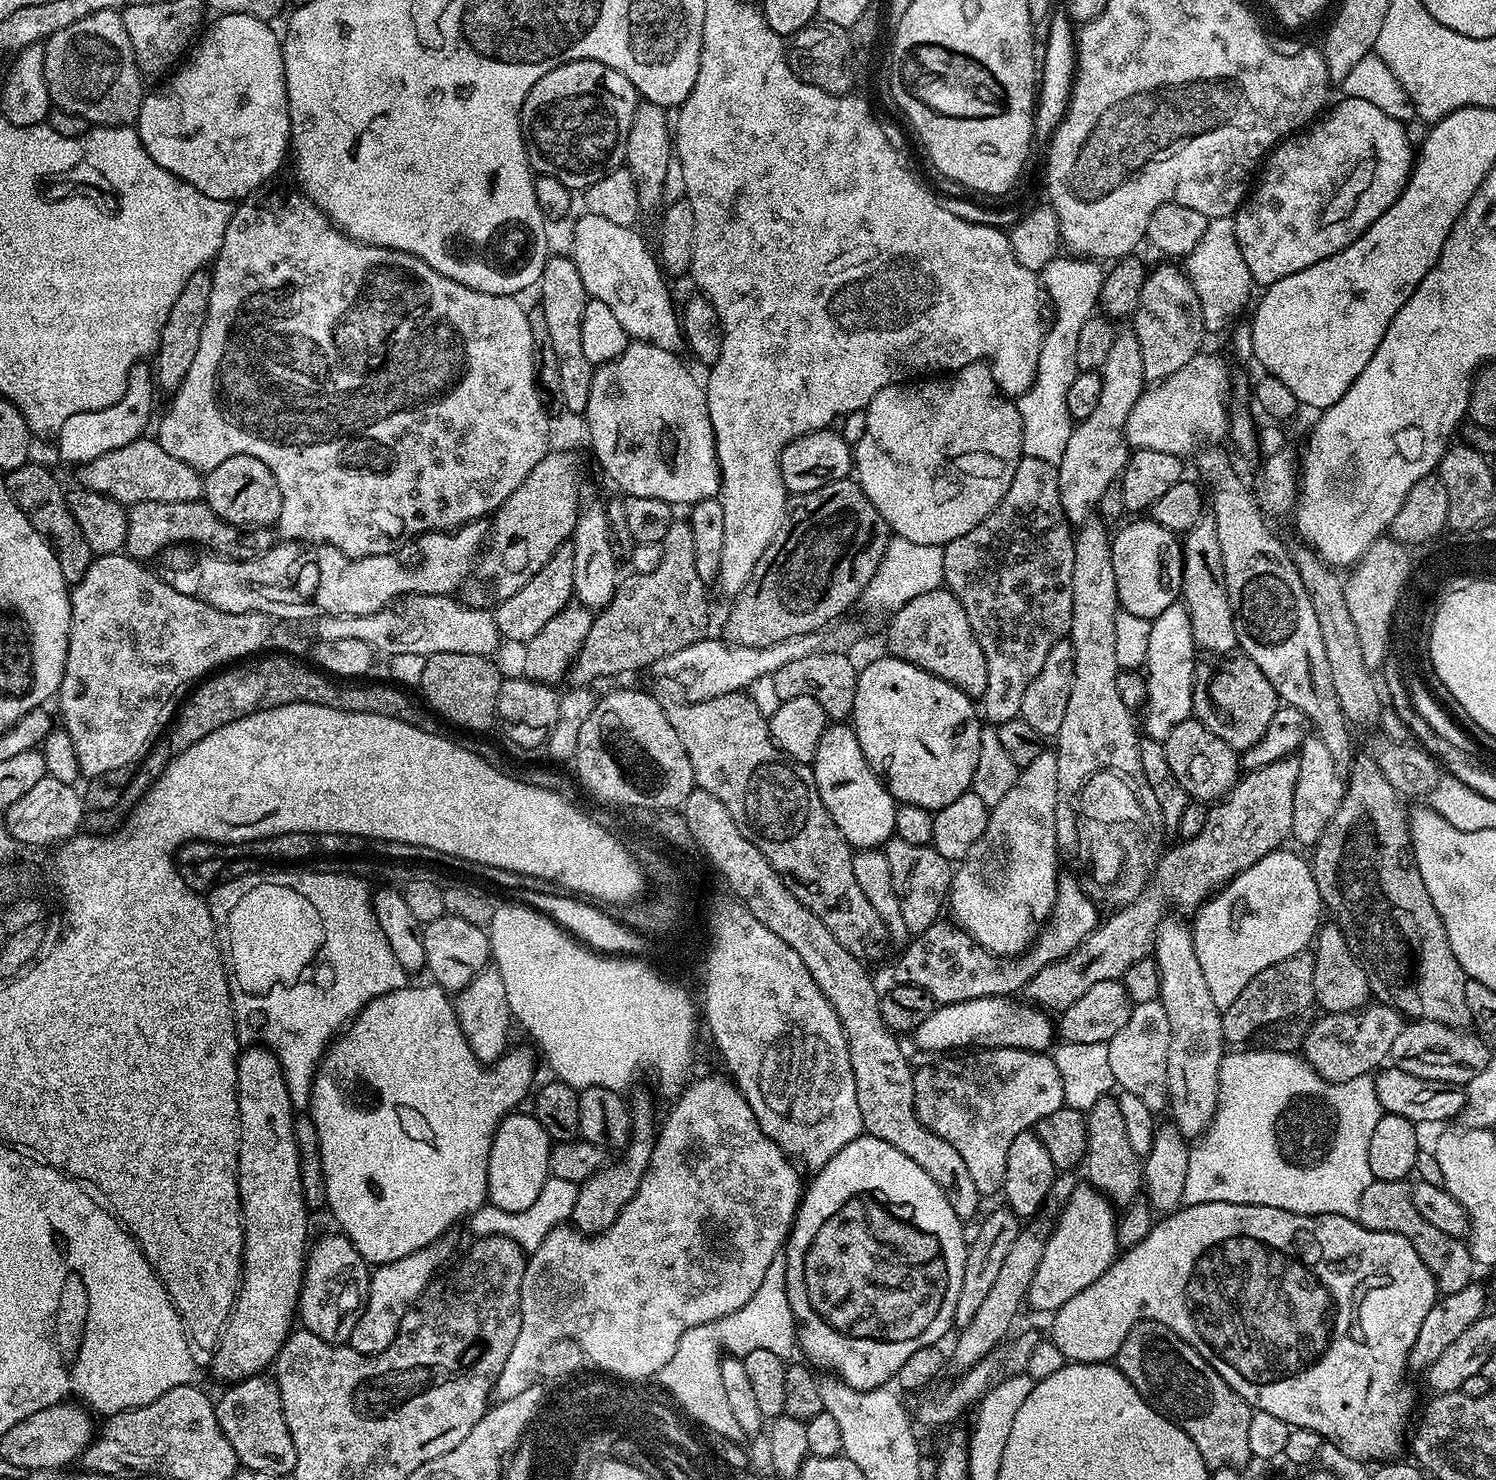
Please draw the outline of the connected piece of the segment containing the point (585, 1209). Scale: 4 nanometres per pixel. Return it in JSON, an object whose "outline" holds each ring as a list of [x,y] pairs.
{"outline":[[[640,1092],[631,1097],[630,1111],[632,1114],[632,1137],[628,1145],[619,1153],[616,1165],[605,1166],[594,1173],[589,1180],[579,1185],[577,1202],[574,1204],[571,1223],[585,1236],[594,1236],[597,1232],[604,1232],[622,1214],[622,1210],[634,1198],[638,1186],[642,1182],[644,1172],[648,1169],[650,1158],[654,1154],[656,1134],[658,1131],[658,1116],[652,1109],[652,1100],[646,1093]]]}

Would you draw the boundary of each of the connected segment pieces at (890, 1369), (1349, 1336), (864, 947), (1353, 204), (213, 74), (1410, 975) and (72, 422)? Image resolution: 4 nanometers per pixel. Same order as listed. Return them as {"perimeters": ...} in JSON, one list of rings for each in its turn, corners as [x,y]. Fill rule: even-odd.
{"perimeters":[[[[867,1134],[860,1135],[854,1142],[842,1146],[842,1150],[838,1150],[838,1154],[834,1154],[834,1158],[830,1158],[830,1162],[826,1162],[826,1166],[818,1169],[813,1176],[816,1177],[809,1184],[807,1181],[806,1187],[803,1189],[800,1197],[800,1207],[796,1209],[796,1217],[792,1223],[792,1230],[788,1233],[786,1247],[782,1252],[782,1255],[786,1258],[786,1294],[790,1298],[790,1310],[792,1311],[792,1315],[795,1316],[798,1325],[798,1348],[801,1353],[805,1352],[809,1356],[807,1359],[817,1369],[828,1368],[824,1370],[835,1374],[842,1383],[849,1384],[854,1390],[883,1388],[895,1377],[898,1366],[902,1366],[902,1362],[906,1362],[906,1358],[910,1358],[910,1354],[916,1353],[917,1350],[922,1350],[922,1346],[939,1345],[941,1343],[940,1339],[948,1331],[953,1331],[954,1306],[958,1303],[958,1290],[962,1290],[962,1270],[966,1266],[966,1254],[968,1253],[966,1236],[964,1240],[965,1225],[958,1218],[958,1214],[954,1214],[954,1209],[950,1206],[950,1202],[946,1202],[946,1194],[942,1194],[938,1182],[934,1182],[934,1178],[930,1178],[930,1174],[926,1174],[926,1170],[922,1170],[922,1166],[917,1166],[911,1158],[906,1158],[906,1154],[902,1154],[902,1150],[894,1150],[894,1146],[890,1146],[890,1142],[882,1142],[882,1138],[874,1138]]],[[[1206,1202],[1205,1204],[1189,1204],[1181,1206],[1175,1212],[1153,1223],[1152,1229],[1137,1245],[1123,1249],[1112,1261],[1112,1265],[1098,1278],[1098,1282],[1090,1282],[1086,1290],[1074,1294],[1070,1302],[1054,1312],[1051,1317],[1052,1332],[1050,1339],[1058,1350],[1062,1350],[1065,1361],[1077,1364],[1102,1364],[1115,1361],[1122,1342],[1126,1342],[1126,1334],[1134,1330],[1140,1320],[1153,1320],[1178,1334],[1214,1369],[1230,1387],[1239,1394],[1253,1410],[1274,1414],[1274,1418],[1282,1418],[1292,1428],[1314,1430],[1325,1441],[1333,1440],[1352,1460],[1370,1460],[1374,1456],[1380,1458],[1396,1458],[1406,1448],[1406,1432],[1408,1415],[1412,1412],[1412,1396],[1404,1389],[1404,1372],[1409,1371],[1408,1355],[1414,1346],[1414,1338],[1418,1338],[1418,1329],[1422,1326],[1426,1314],[1430,1314],[1430,1306],[1438,1299],[1438,1289],[1434,1274],[1426,1270],[1426,1262],[1418,1258],[1418,1250],[1402,1238],[1402,1234],[1390,1234],[1378,1230],[1366,1230],[1355,1218],[1338,1214],[1322,1214],[1321,1216],[1303,1216],[1297,1212],[1278,1210],[1274,1206],[1258,1206],[1257,1204],[1235,1204],[1234,1202]]],[[[744,692],[722,694],[718,698],[683,702],[667,709],[670,726],[678,734],[682,746],[686,746],[686,754],[690,758],[690,766],[694,770],[695,787],[714,794],[726,810],[730,810],[730,818],[738,822],[738,830],[762,850],[762,854],[774,866],[777,874],[784,879],[788,889],[822,922],[826,930],[850,950],[859,960],[871,962],[884,956],[884,947],[890,944],[888,928],[878,918],[878,910],[870,906],[866,894],[862,894],[862,886],[854,879],[854,862],[852,845],[842,838],[838,826],[834,826],[834,818],[822,806],[822,798],[816,789],[814,774],[809,765],[791,760],[777,748],[768,732],[768,721],[762,710]]],[[[1344,96],[1341,101],[1341,104],[1332,113],[1329,111],[1323,118],[1317,119],[1307,130],[1281,140],[1268,153],[1266,163],[1262,168],[1264,177],[1261,178],[1260,185],[1258,185],[1258,180],[1254,191],[1247,197],[1246,203],[1237,208],[1234,213],[1238,246],[1242,250],[1242,258],[1246,258],[1246,266],[1257,285],[1273,284],[1282,278],[1286,278],[1286,274],[1298,274],[1298,270],[1306,270],[1310,266],[1314,266],[1314,262],[1322,262],[1326,258],[1346,250],[1346,246],[1350,246],[1350,242],[1357,240],[1370,225],[1378,222],[1378,218],[1382,218],[1382,214],[1386,214],[1386,210],[1390,210],[1390,206],[1394,206],[1396,199],[1408,187],[1408,179],[1412,177],[1412,165],[1414,163],[1414,140],[1412,144],[1407,130],[1404,129],[1407,127],[1401,121],[1390,118],[1385,112],[1378,110],[1378,106],[1374,106],[1374,102],[1370,102],[1366,98]]],[[[229,12],[217,15],[215,19],[212,29],[203,33],[204,41],[202,36],[195,45],[196,53],[194,48],[191,55],[171,73],[172,80],[165,79],[161,88],[153,92],[151,89],[145,95],[134,127],[140,133],[142,146],[146,146],[146,154],[150,154],[162,170],[170,170],[170,174],[194,186],[194,190],[202,190],[206,198],[239,202],[259,193],[265,187],[263,184],[286,164],[290,152],[292,135],[284,77],[284,50],[281,37],[278,32],[276,36],[269,21],[250,14]]],[[[1357,755],[1353,759],[1346,773],[1342,806],[1338,806],[1338,814],[1330,818],[1330,826],[1326,826],[1322,838],[1314,846],[1316,853],[1310,856],[1321,905],[1325,909],[1332,908],[1331,919],[1339,924],[1352,953],[1366,970],[1372,996],[1379,1003],[1390,1005],[1401,1016],[1413,1021],[1429,1020],[1446,1027],[1467,1029],[1472,1024],[1470,1006],[1466,1006],[1468,977],[1454,950],[1450,950],[1446,926],[1438,910],[1434,910],[1426,882],[1422,882],[1408,829],[1409,813],[1396,801],[1396,787],[1388,781],[1383,767],[1368,756]]],[[[141,362],[135,364],[128,375],[126,394],[114,402],[114,406],[106,406],[97,412],[68,414],[63,417],[58,429],[60,436],[60,456],[71,466],[79,466],[94,462],[94,458],[102,458],[102,454],[110,454],[110,450],[118,450],[130,442],[141,439],[144,432],[153,423],[152,392],[154,393],[154,376],[149,365]]]]}

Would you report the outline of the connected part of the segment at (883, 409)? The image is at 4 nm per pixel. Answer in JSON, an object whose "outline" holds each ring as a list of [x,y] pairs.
{"outline":[[[983,362],[967,364],[957,368],[947,378],[920,378],[915,382],[891,384],[878,390],[878,394],[874,394],[874,398],[863,411],[866,414],[866,434],[862,434],[862,438],[854,445],[854,476],[860,489],[866,494],[866,498],[870,498],[870,502],[874,502],[878,514],[882,514],[882,518],[896,536],[906,538],[910,542],[918,542],[922,546],[934,546],[935,544],[943,546],[954,542],[954,538],[962,538],[962,534],[974,530],[974,526],[978,526],[978,522],[986,519],[1010,490],[1014,470],[1018,466],[1024,450],[1022,418],[1018,414],[1015,403],[1005,396],[994,382],[994,374],[987,364]]]}

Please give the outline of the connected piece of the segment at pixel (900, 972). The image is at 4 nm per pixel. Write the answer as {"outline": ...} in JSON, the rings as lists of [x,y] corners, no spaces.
{"outline":[[[1061,875],[1056,904],[1044,926],[1048,928],[1039,929],[1036,939],[1028,945],[1027,952],[1015,958],[1001,958],[986,951],[967,932],[956,927],[955,923],[937,922],[907,941],[908,949],[897,958],[896,965],[892,968],[892,980],[896,984],[920,987],[937,1005],[966,1002],[987,996],[1011,997],[1024,989],[1030,978],[1038,974],[1038,970],[1070,955],[1095,931],[1101,920],[1102,916],[1096,913],[1095,902],[1080,889],[1079,882],[1072,876]]]}

